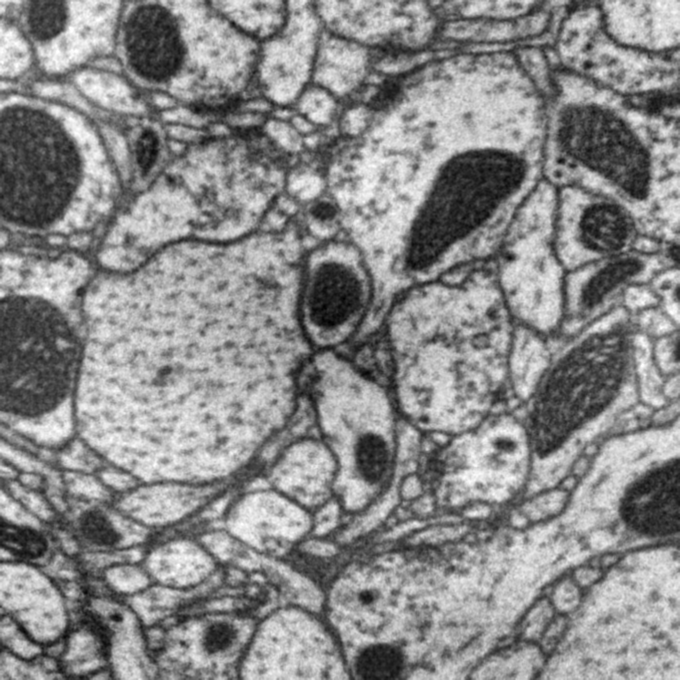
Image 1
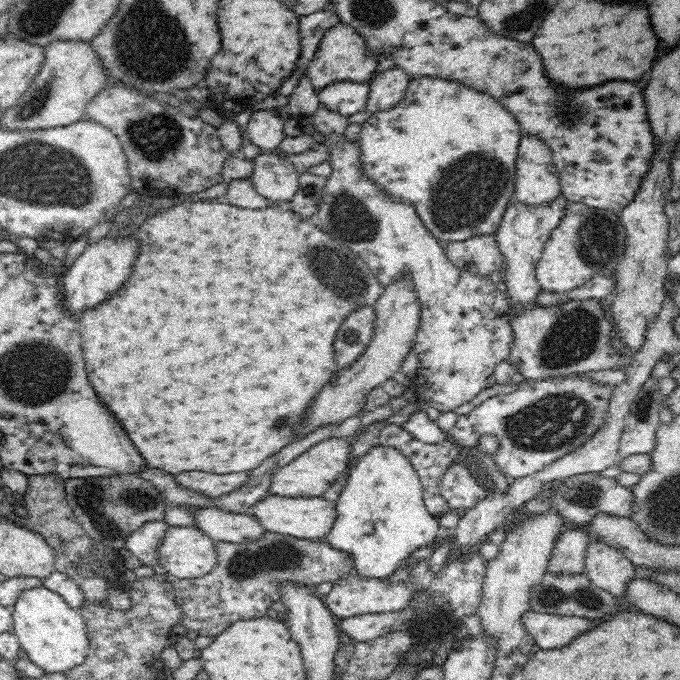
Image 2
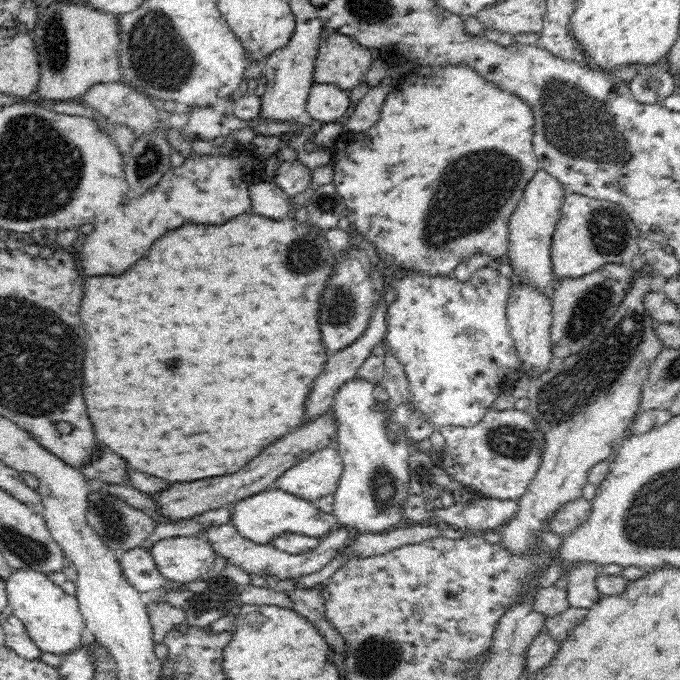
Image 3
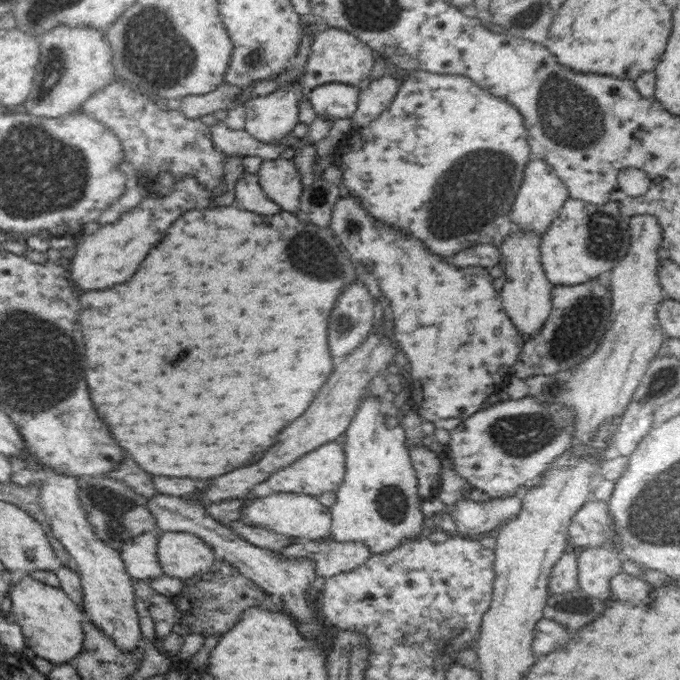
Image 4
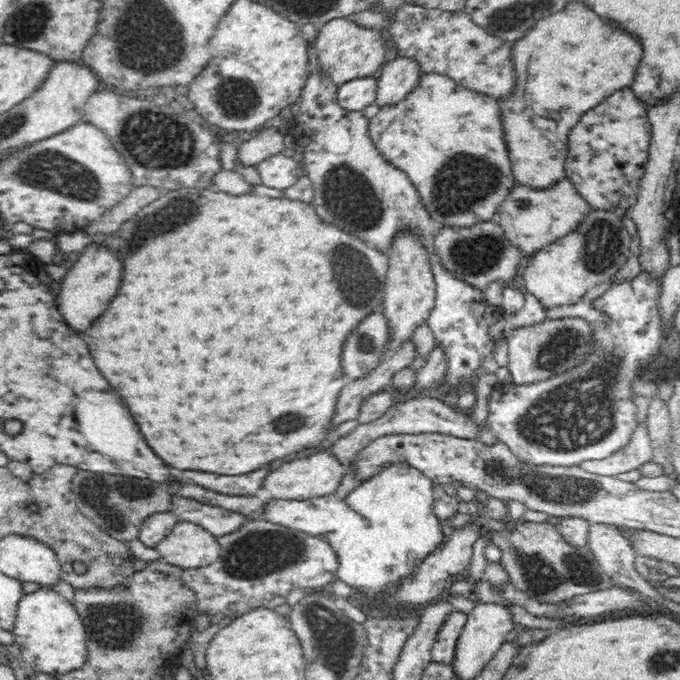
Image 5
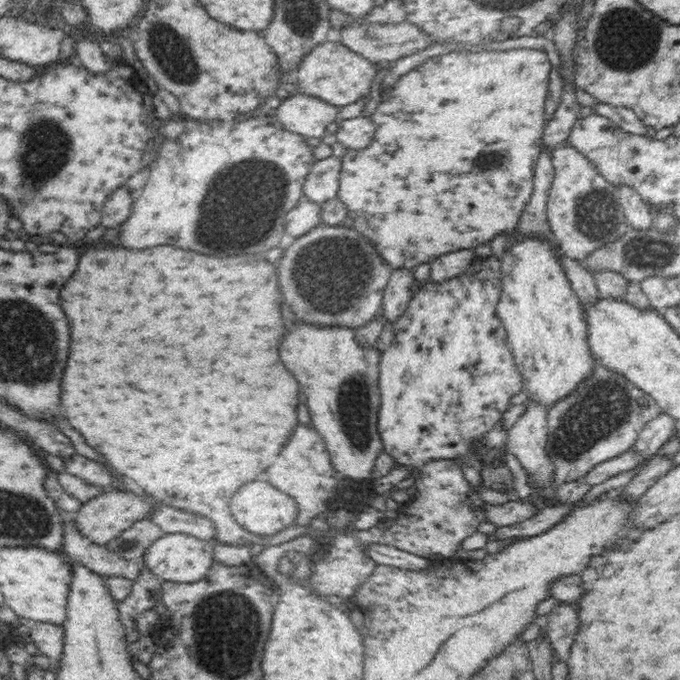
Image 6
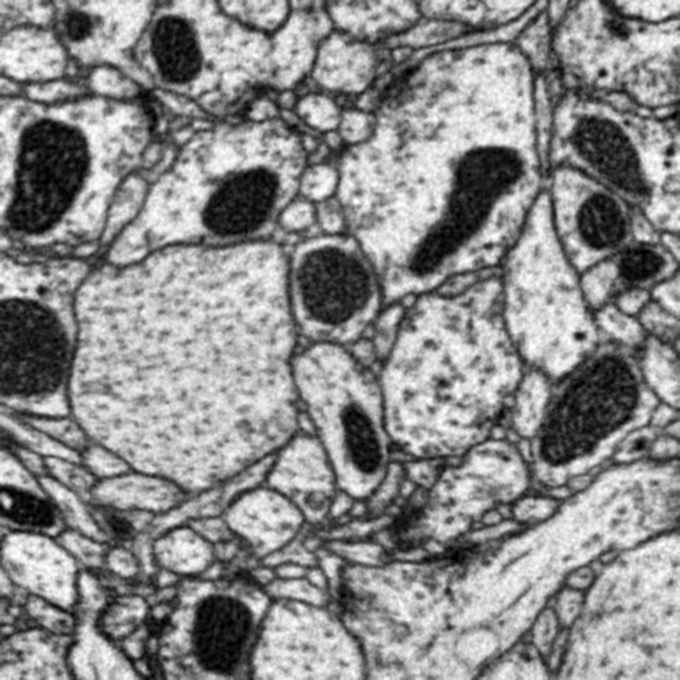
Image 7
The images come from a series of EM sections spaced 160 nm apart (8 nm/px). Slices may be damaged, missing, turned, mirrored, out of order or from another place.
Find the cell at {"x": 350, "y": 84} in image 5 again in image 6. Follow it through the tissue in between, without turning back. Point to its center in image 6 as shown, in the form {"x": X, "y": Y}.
{"x": 302, "y": 115}

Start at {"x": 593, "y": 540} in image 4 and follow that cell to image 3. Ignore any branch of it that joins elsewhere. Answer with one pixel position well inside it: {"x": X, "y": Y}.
{"x": 566, "y": 520}

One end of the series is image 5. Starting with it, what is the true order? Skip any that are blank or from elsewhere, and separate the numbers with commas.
5, 2, 4, 3, 1, 7, 6

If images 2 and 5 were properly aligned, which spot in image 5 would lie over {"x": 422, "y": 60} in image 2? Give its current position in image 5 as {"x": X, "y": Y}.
{"x": 419, "y": 54}

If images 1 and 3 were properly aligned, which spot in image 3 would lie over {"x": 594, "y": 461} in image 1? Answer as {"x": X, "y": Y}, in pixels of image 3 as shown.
{"x": 603, "y": 470}

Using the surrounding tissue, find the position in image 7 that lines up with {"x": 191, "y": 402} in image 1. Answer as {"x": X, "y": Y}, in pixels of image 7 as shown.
{"x": 197, "y": 399}

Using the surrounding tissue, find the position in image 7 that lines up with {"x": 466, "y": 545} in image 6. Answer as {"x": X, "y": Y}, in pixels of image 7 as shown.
{"x": 473, "y": 545}

